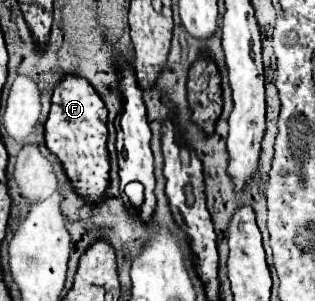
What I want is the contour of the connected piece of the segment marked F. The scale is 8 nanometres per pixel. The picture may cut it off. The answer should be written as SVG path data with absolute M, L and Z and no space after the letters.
M63 77L51 97L51 111L45 121L47 147L59 157L75 191L89 203L99 203L109 187L107 153L107 109L93 85L83 77Z

